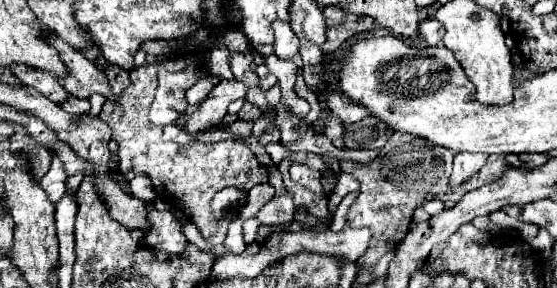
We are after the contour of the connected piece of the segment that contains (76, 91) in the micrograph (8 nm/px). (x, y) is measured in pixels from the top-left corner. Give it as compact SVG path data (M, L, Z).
M45 30L45 40L49 40L61 52L61 60L69 64L69 76L65 76L65 80L59 80L59 84L71 96L87 100L91 94L103 94L107 100L117 100L117 96L113 94L107 82L103 68L85 60L79 52L73 52L69 44L63 44L63 40L57 40L57 36L53 36L53 32L49 30Z

